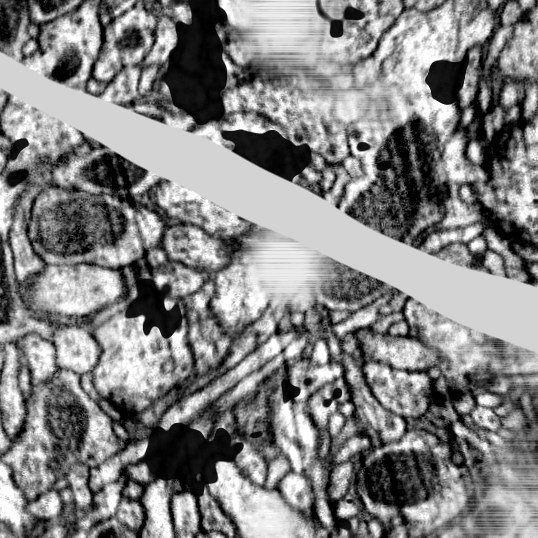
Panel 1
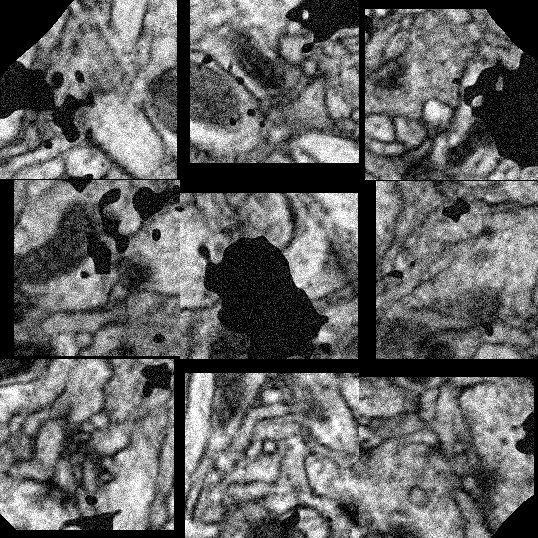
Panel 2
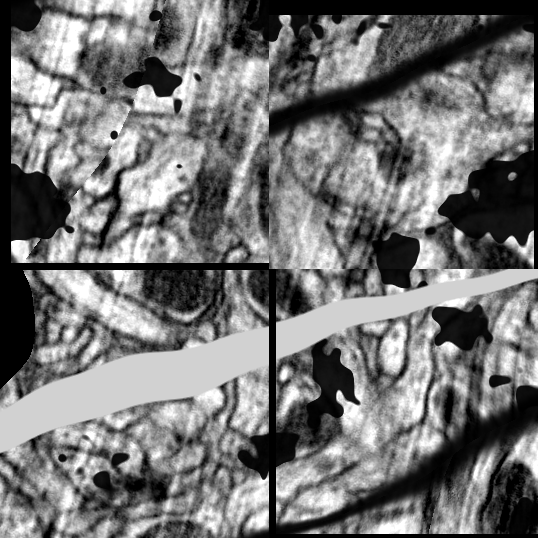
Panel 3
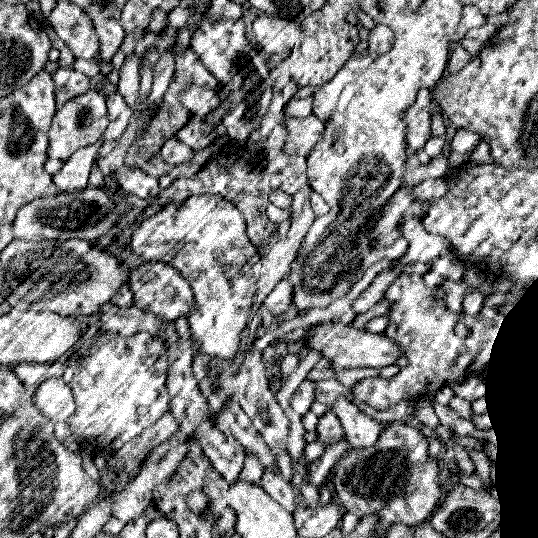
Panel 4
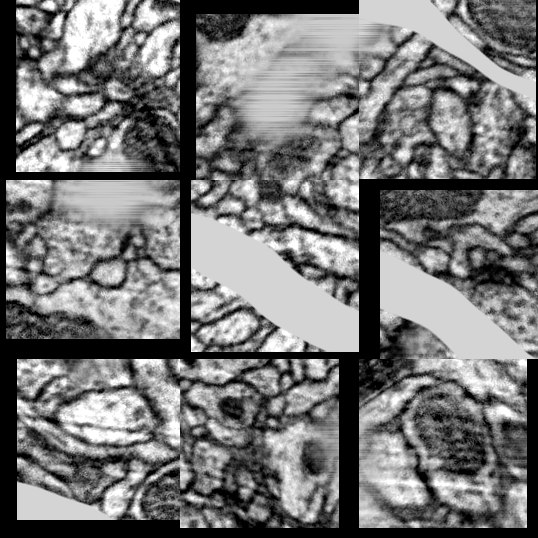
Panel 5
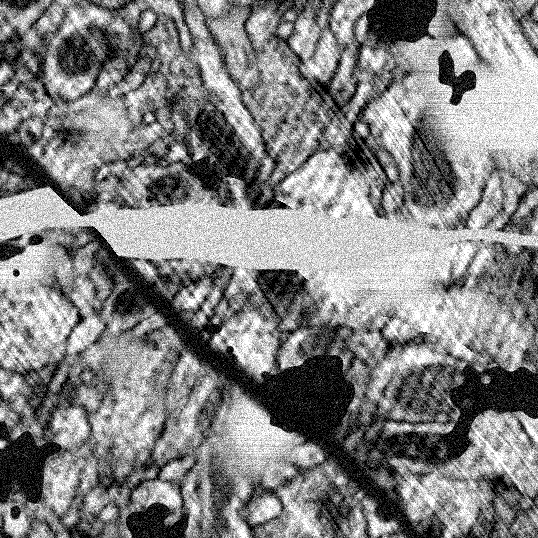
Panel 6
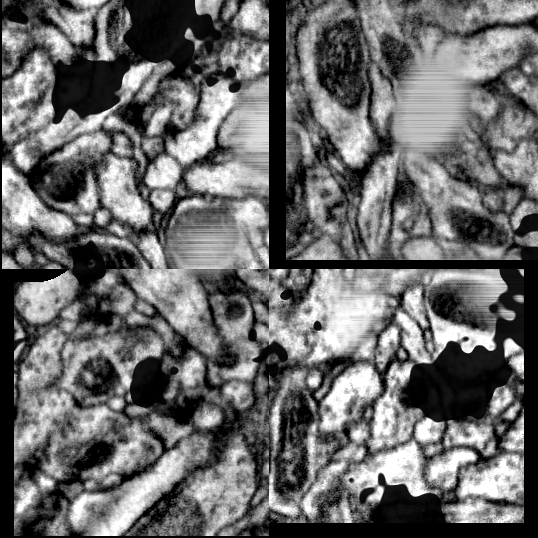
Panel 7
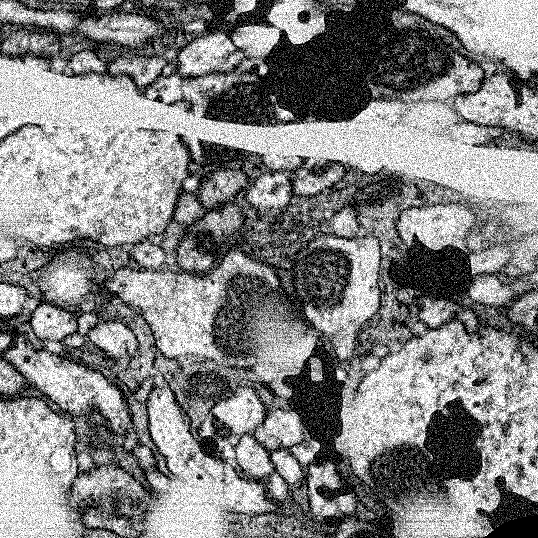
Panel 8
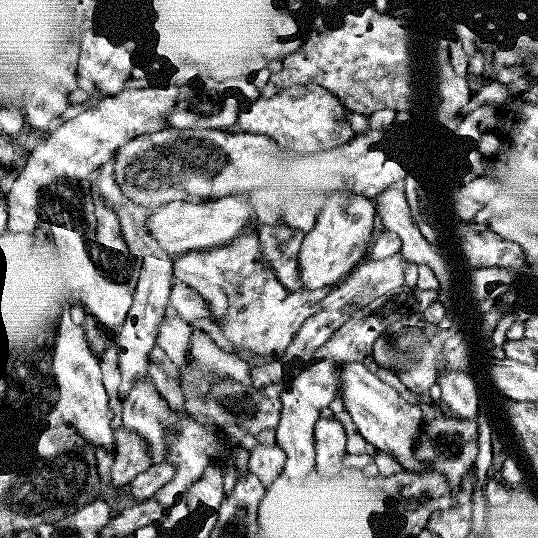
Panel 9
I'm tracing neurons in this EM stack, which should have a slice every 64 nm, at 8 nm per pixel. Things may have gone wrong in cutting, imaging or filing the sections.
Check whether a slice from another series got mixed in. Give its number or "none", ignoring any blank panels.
8

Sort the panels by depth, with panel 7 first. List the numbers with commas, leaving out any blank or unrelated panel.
7, 3, 9, 5, 1, 4, 2, 6

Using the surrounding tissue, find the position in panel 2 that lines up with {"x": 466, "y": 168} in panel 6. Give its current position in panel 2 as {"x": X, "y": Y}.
{"x": 48, "y": 215}

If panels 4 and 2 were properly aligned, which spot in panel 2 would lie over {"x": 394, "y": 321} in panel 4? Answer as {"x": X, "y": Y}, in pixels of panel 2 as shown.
{"x": 374, "y": 442}

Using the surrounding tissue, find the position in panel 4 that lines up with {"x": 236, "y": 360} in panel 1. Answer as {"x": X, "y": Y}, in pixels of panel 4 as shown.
{"x": 207, "y": 408}

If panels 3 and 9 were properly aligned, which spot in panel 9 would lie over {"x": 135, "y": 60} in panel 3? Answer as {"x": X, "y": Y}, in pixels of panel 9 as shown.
{"x": 170, "y": 170}

